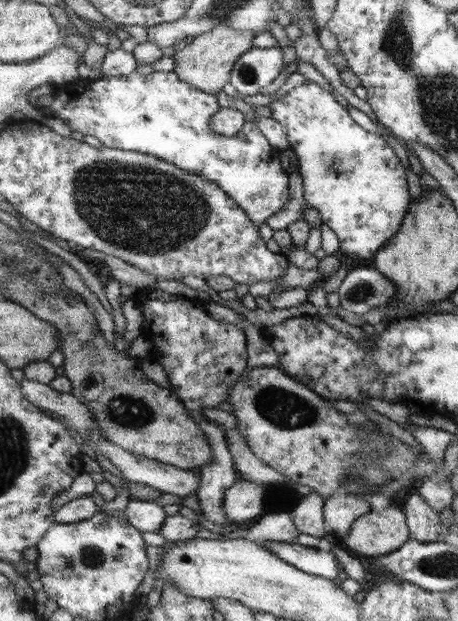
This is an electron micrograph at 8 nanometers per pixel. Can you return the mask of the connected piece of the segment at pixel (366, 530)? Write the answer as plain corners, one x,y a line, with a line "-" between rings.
381,503
353,524
353,529
341,538
341,545
362,556
376,558
398,550
411,536
405,510

